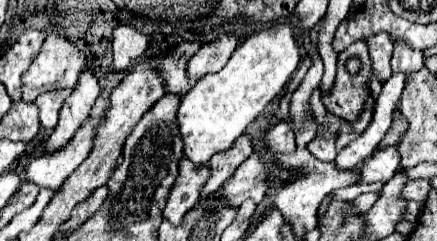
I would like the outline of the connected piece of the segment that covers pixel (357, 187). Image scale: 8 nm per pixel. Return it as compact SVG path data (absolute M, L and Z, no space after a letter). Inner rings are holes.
M374 182L374 184L354 184L350 188L344 188L338 192L340 200L354 200L358 198L362 192L370 192L370 190L382 190L384 184L382 182Z

